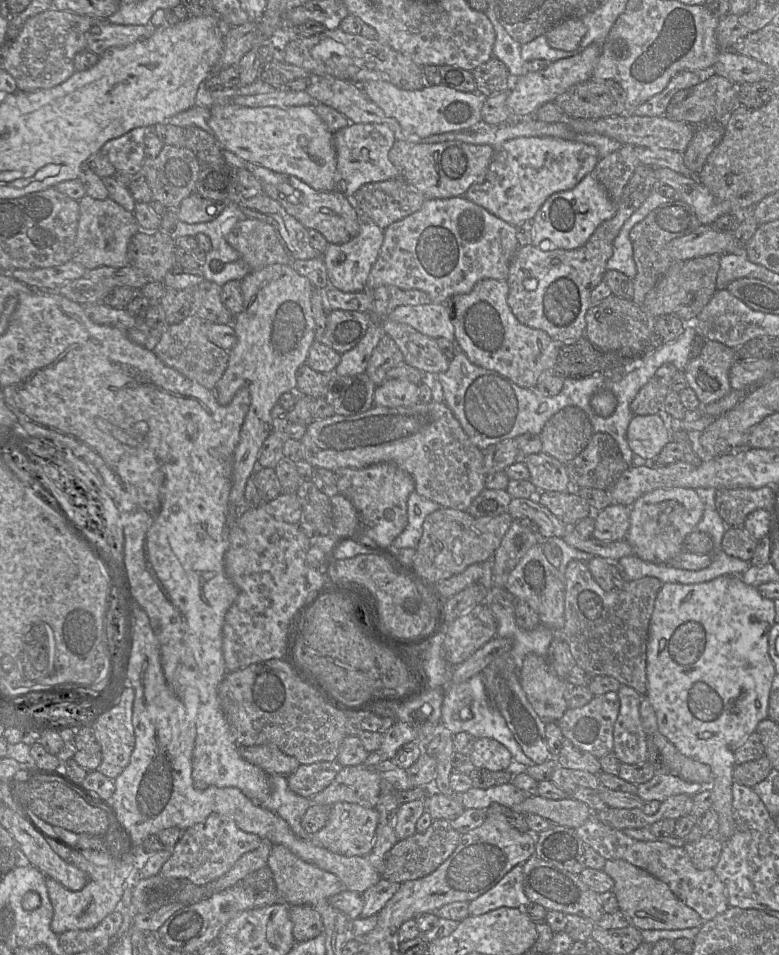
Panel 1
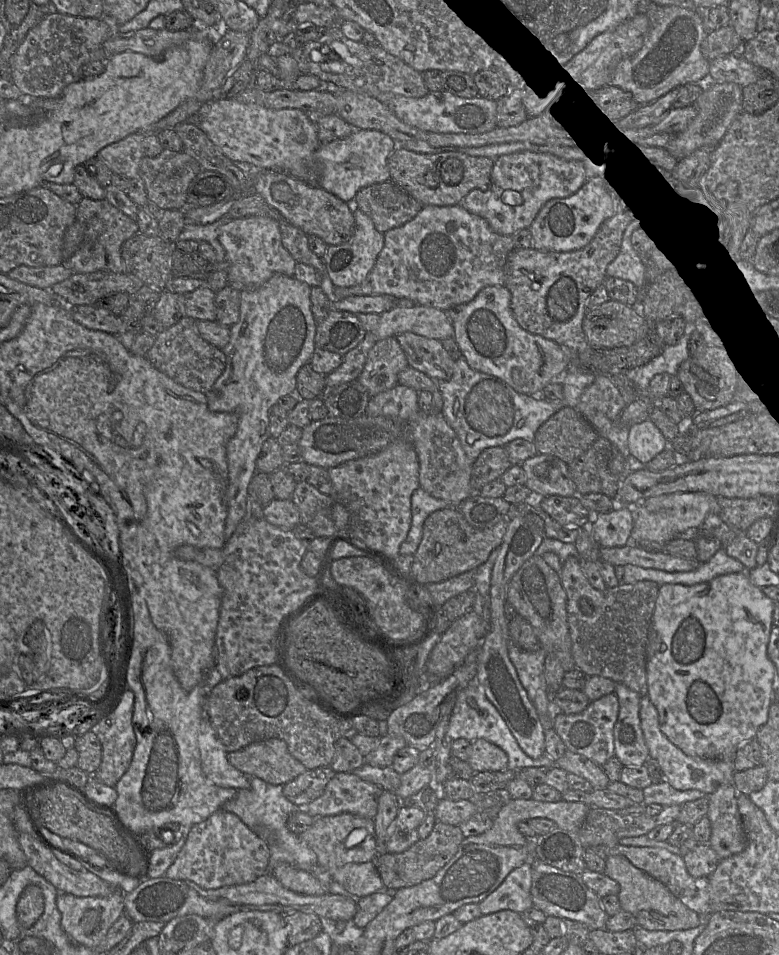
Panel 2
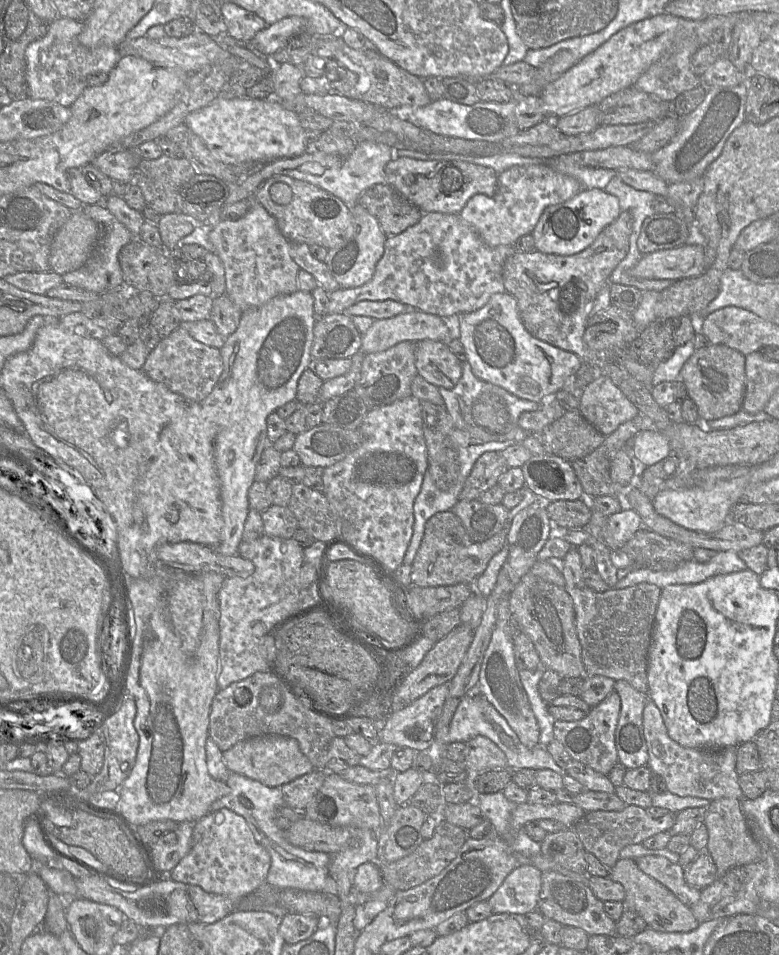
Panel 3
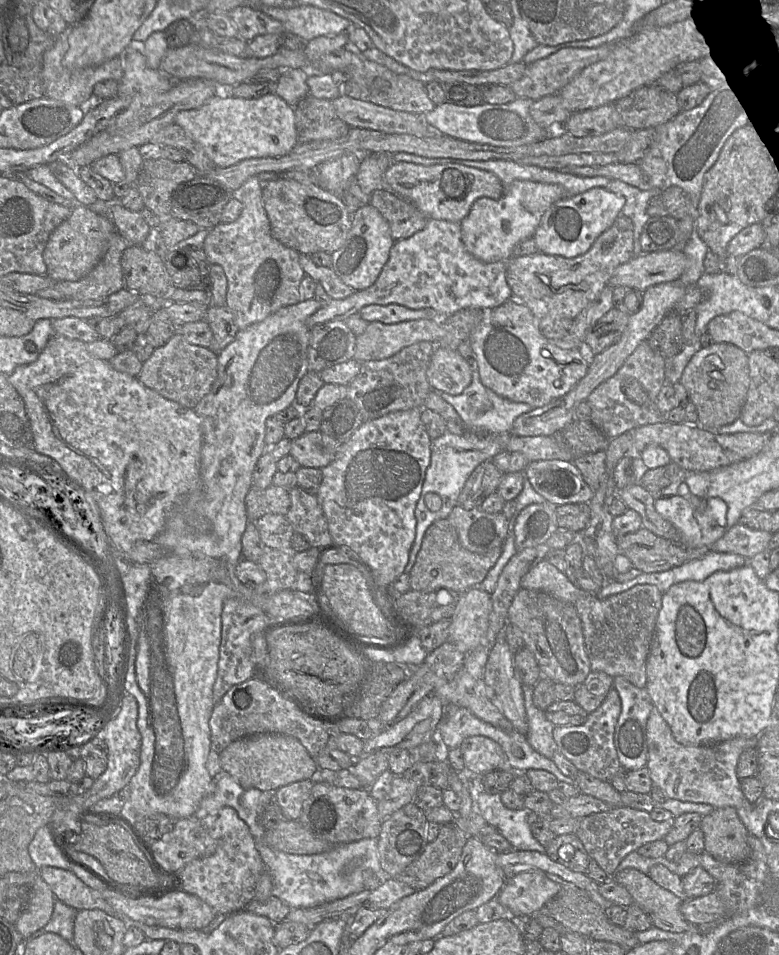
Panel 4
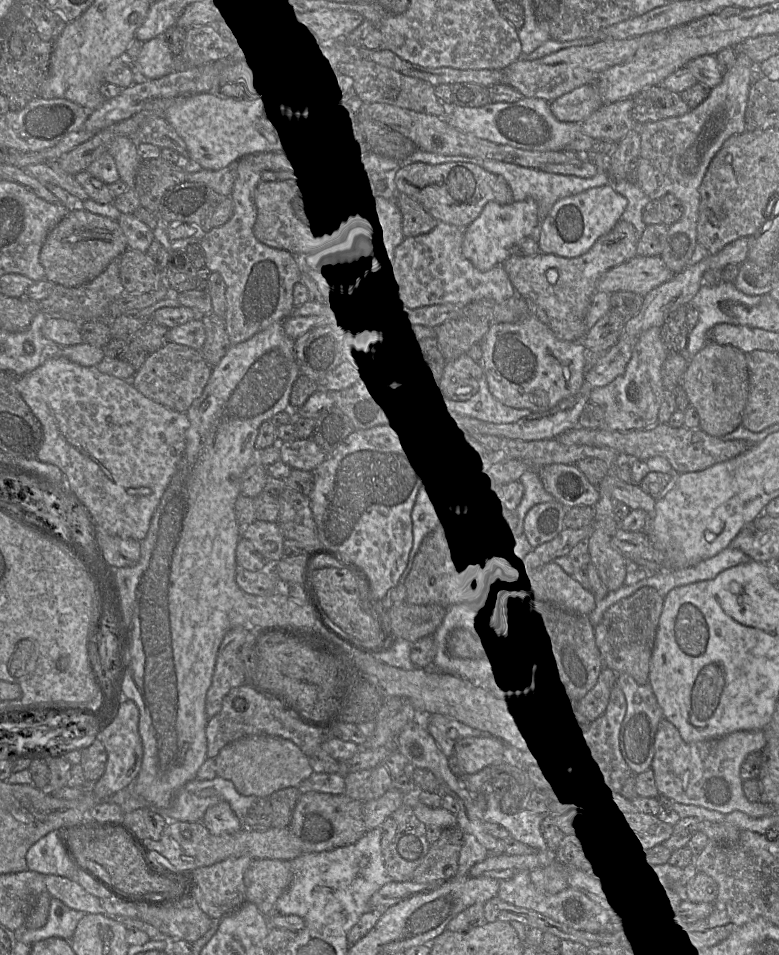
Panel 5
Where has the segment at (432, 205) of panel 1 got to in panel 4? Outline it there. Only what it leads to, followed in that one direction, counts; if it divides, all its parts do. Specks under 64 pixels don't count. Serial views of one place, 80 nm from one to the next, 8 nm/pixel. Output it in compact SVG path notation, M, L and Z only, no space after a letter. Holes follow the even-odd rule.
M429 219L424 229L409 238L397 240L377 280L364 290L344 299L330 302L309 316L306 324L313 326L331 320L344 320L367 305L399 304L411 309L432 308L440 316L450 316L466 308L490 310L512 298L506 281L506 261L485 263L465 248L460 223Z

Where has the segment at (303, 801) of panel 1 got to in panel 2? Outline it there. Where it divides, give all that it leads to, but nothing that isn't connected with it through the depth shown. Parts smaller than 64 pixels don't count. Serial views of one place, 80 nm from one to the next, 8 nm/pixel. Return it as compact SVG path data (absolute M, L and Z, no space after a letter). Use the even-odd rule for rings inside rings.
M250 777L250 787L239 789L232 799L222 805L221 809L237 815L248 828L268 844L269 873L278 863L282 862L306 871L318 869L318 858L315 852L287 826L289 815L303 808L284 796L283 785L273 785L258 777Z

